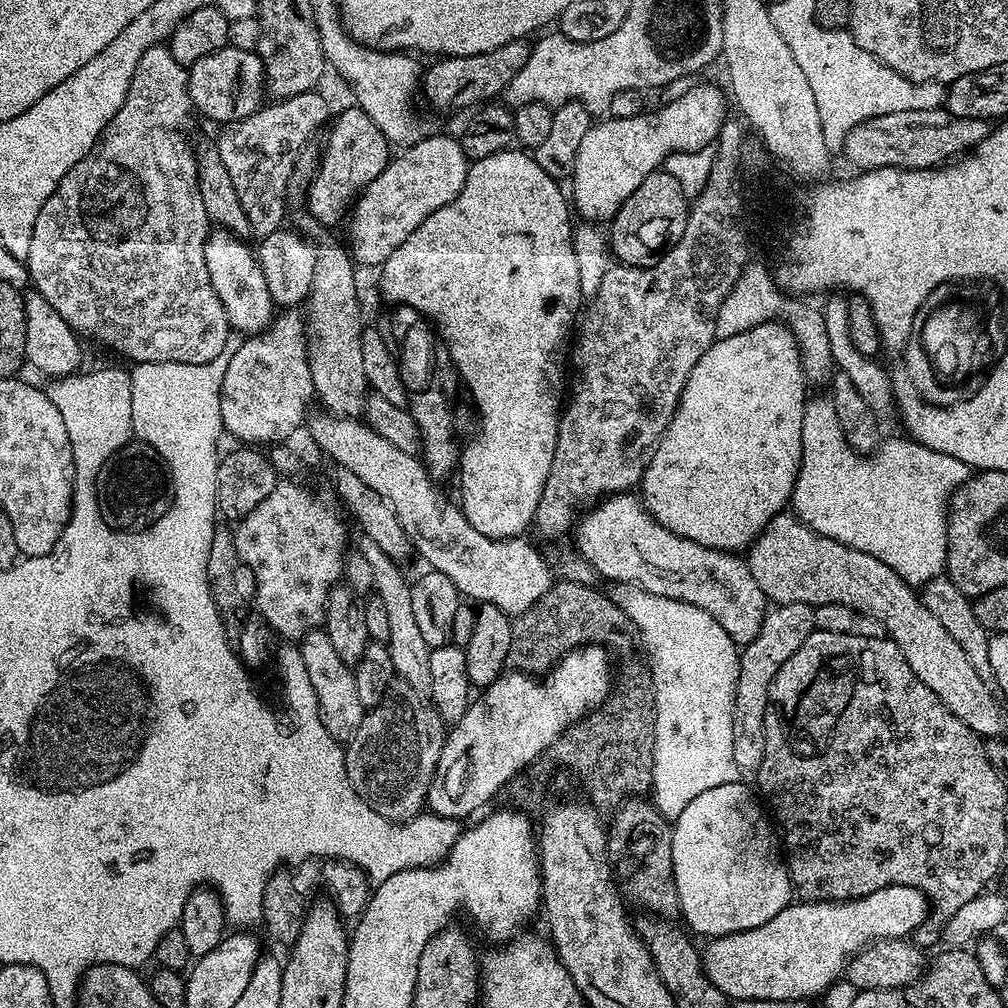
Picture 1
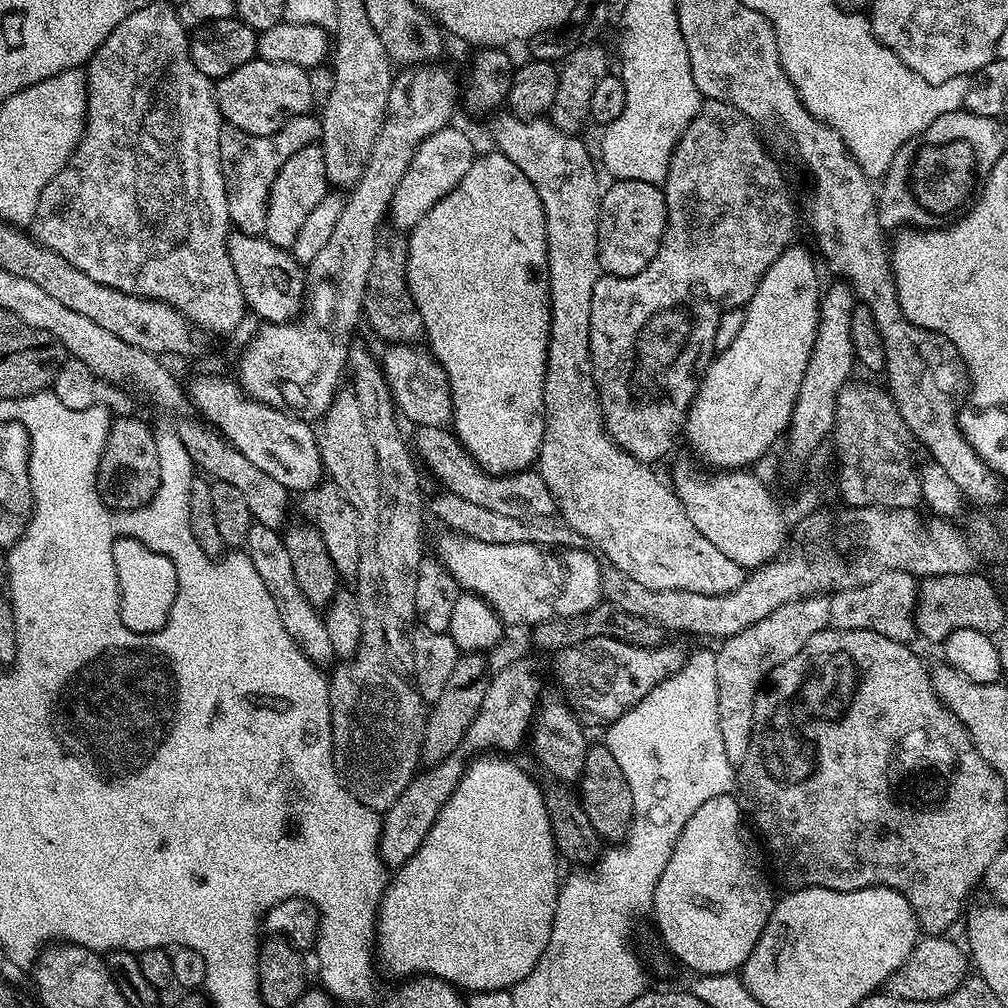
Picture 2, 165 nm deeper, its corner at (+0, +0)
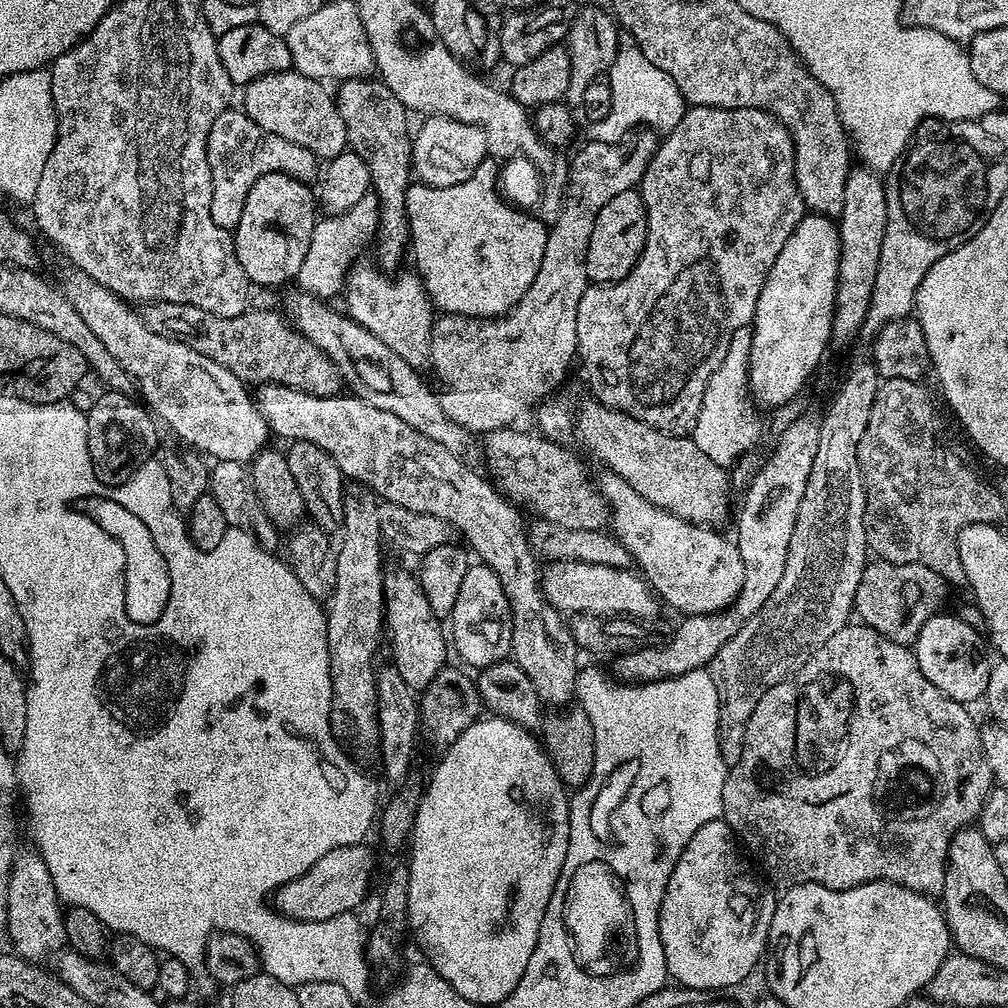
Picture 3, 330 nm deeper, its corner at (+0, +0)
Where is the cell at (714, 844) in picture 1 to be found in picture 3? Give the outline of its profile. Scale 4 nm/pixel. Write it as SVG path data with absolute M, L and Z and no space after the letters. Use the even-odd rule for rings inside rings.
M724 819L706 822L706 826L702 826L702 830L698 830L698 834L694 834L694 838L690 838L690 842L686 842L686 850L682 850L682 854L674 866L674 874L670 874L670 882L666 886L666 894L662 898L662 906L660 907L660 937L662 938L662 950L666 954L669 977L675 983L682 984L686 988L702 988L705 990L732 988L735 984L742 983L755 968L757 971L758 965L765 955L768 935L770 934L770 922L774 918L777 897L772 896L771 890L748 869L748 864L740 857L740 852L742 853L742 848L738 843L738 837Z

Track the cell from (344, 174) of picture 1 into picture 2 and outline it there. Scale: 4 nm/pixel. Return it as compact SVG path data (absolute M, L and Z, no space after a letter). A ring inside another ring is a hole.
M319 143L302 146L302 150L298 150L298 154L294 154L286 161L286 166L278 170L278 178L274 178L266 210L264 239L279 248L291 249L298 230L302 230L302 222L306 222L310 210L314 210L314 206L318 206L318 202L322 202L322 198L329 191L330 185L324 169L324 154Z

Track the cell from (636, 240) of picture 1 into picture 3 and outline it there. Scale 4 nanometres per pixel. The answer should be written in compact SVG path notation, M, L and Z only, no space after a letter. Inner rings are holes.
M639 191L614 194L598 218L594 218L594 230L590 233L590 246L586 250L586 274L592 284L614 284L626 278L635 268L648 240L648 211Z

